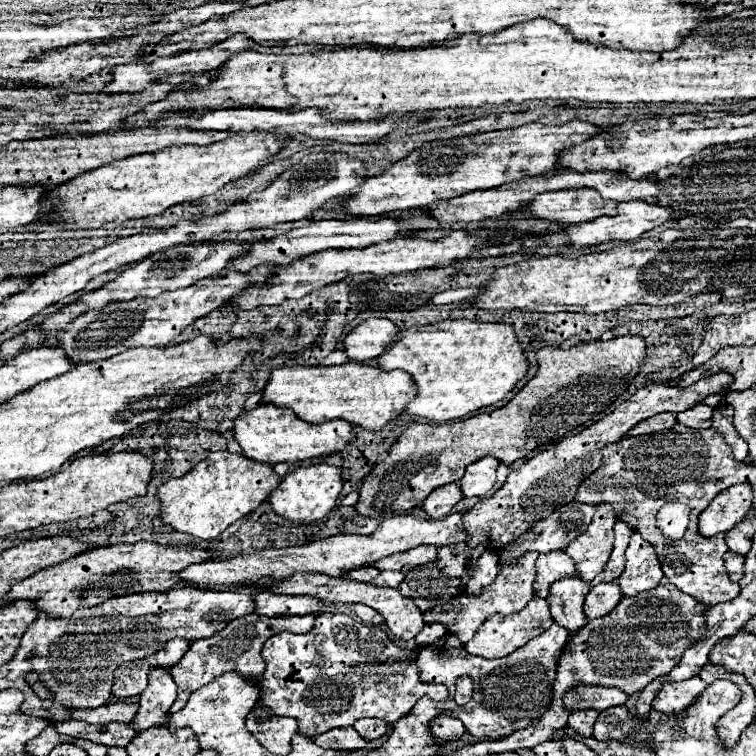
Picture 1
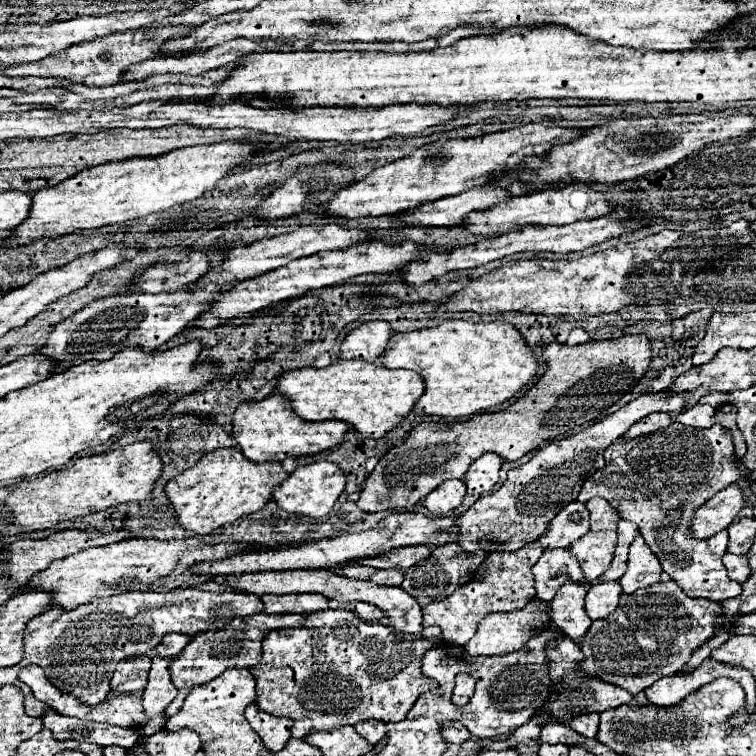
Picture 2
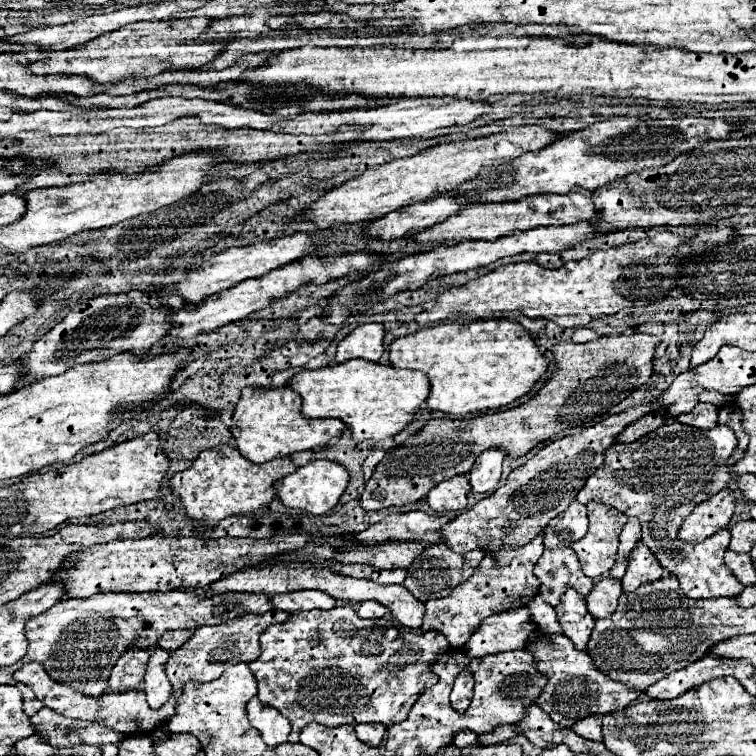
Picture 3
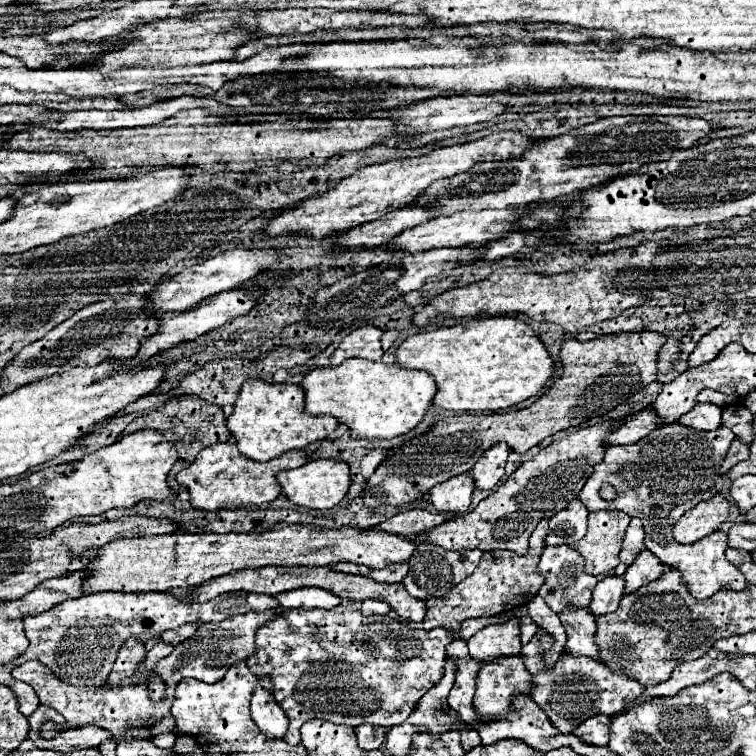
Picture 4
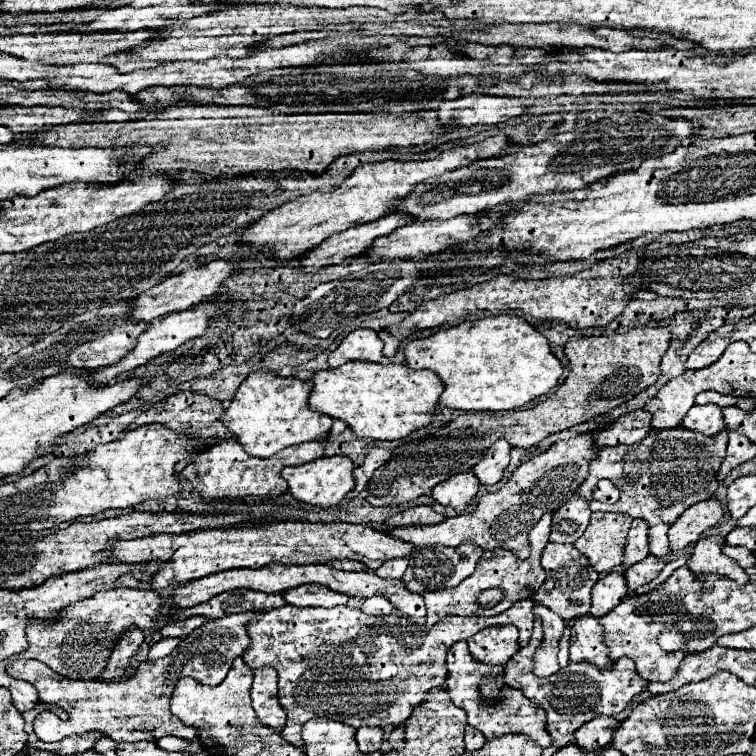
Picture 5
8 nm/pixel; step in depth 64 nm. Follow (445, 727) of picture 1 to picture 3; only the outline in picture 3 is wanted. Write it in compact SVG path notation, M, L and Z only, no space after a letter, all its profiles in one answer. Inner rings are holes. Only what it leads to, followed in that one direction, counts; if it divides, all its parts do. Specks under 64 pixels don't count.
M464 730L464 732L458 732L458 734L454 736L454 744L456 744L458 748L474 746L476 742L478 742L478 736L476 736L474 732L468 732L468 730Z

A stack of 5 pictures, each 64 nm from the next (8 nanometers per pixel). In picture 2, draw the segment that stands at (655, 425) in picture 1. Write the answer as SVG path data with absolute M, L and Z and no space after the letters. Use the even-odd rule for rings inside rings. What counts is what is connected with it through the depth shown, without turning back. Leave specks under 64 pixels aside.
M656 412L656 414L648 414L644 420L636 422L624 436L622 440L632 440L636 436L644 436L644 434L652 434L664 426L670 426L672 424L672 418L670 414L664 414L664 412Z

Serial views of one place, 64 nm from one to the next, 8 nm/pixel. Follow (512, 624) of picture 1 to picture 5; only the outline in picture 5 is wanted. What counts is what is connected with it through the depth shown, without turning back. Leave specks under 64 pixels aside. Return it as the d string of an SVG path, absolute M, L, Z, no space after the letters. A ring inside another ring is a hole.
M490 626L480 630L468 640L474 660L484 664L506 664L518 652L518 628L508 626Z

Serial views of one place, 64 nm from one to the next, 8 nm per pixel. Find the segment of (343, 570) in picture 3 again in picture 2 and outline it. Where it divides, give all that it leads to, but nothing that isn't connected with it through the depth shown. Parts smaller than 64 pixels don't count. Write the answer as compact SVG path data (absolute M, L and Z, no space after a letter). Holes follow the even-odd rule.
M348 564L342 568L342 574L346 578L360 578L360 580L368 580L376 570L370 566L362 566L362 564Z

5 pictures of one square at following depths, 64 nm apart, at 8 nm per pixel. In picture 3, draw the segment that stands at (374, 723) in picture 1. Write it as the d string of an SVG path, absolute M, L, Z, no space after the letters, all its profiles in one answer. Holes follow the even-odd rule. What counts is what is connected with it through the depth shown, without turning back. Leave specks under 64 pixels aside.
M358 724L354 726L354 730L358 734L358 740L368 746L380 746L386 734L386 726L382 724Z

